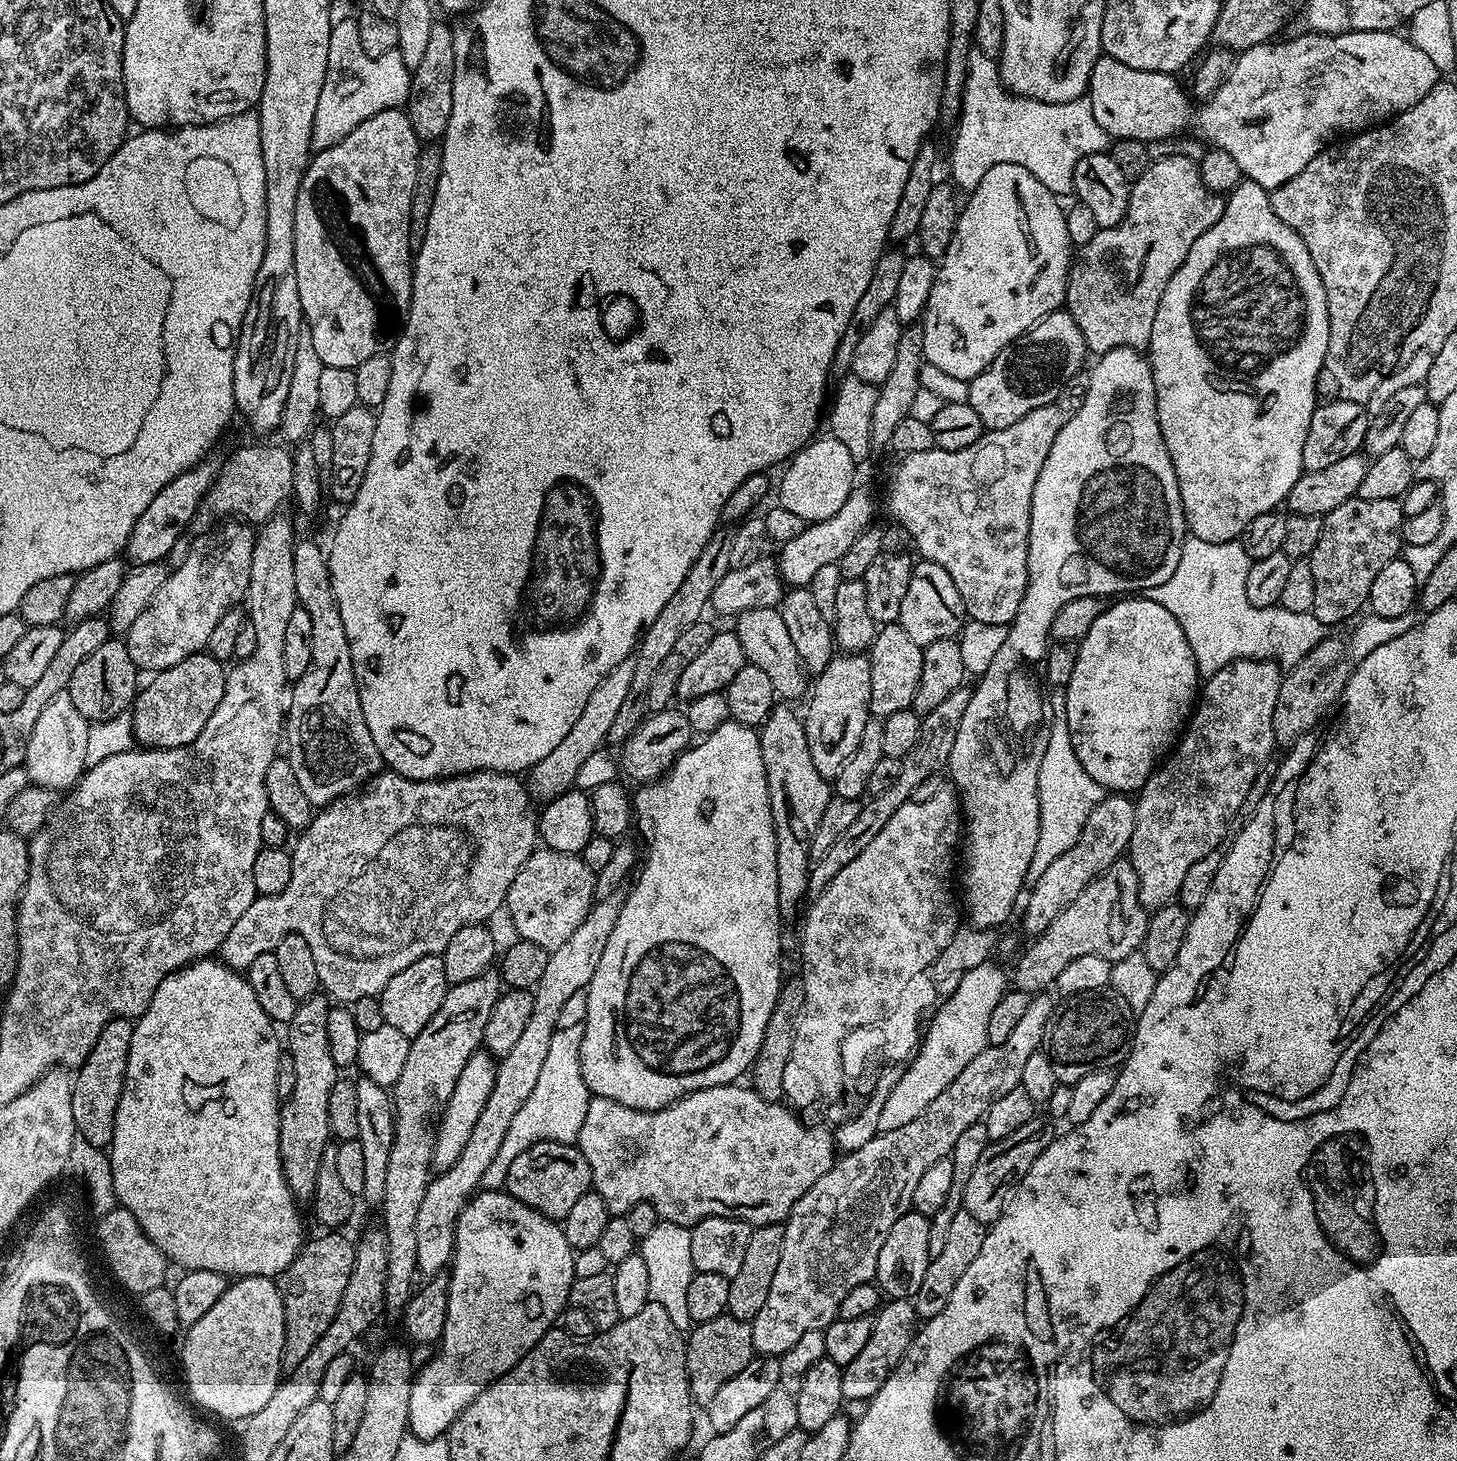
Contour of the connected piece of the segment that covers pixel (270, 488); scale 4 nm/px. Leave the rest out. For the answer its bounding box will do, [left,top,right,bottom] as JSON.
[203,444,292,522]

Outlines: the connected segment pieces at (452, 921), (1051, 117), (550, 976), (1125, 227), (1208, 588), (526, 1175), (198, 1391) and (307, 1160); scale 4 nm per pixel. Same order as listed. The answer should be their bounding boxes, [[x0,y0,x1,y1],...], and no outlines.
[[219,770,538,1002],[946,46,1084,198],[414,891,625,1277],[1064,156,1224,354],[1147,534,1326,677],[504,1140,592,1222],[182,1276,284,1422],[280,995,338,1202]]

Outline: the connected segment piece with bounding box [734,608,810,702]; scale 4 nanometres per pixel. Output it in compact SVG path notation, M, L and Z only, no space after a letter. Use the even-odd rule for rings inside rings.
M751 608L735 621L734 631L738 642L742 642L745 661L754 666L762 666L770 682L774 685L777 697L784 702L796 702L800 695L805 695L810 680L804 671L804 663L798 658L798 650L794 650L794 642L786 631L786 622L782 622L782 614L776 608Z

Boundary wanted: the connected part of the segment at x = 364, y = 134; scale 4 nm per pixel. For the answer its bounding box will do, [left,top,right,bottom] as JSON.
[294,107,422,370]

